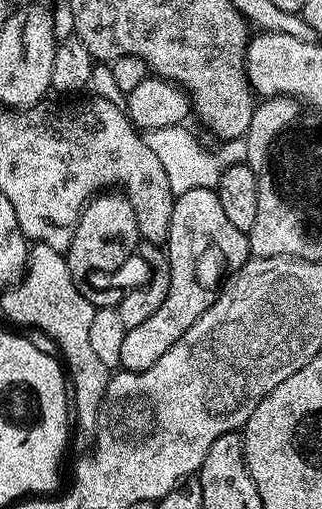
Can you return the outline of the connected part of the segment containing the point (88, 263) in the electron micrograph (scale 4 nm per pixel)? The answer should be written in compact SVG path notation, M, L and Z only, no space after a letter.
M101 191L90 199L81 211L81 217L67 251L67 260L71 275L79 283L92 273L113 273L138 248L137 241L141 232L135 219L135 211L129 198L121 191Z

